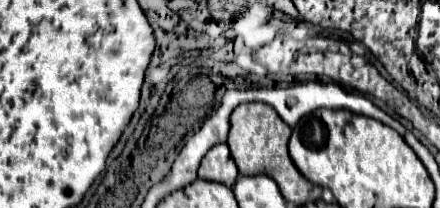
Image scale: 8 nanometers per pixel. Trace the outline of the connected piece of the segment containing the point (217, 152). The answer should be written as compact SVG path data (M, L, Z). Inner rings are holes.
M226 143L214 145L206 153L206 157L200 161L198 177L206 179L206 181L218 181L218 183L226 183L228 187L234 187L236 177L238 177L238 169L236 169L236 163L234 163Z

